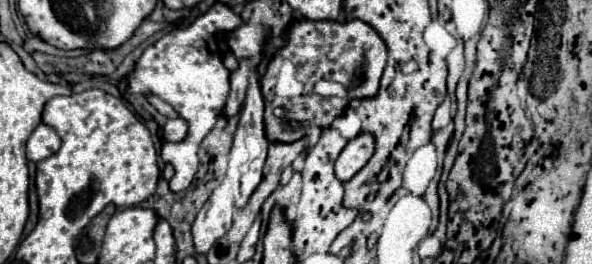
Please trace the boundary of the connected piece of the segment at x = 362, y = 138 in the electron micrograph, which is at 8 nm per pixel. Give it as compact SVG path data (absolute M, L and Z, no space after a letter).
M360 133L346 143L342 153L336 159L336 177L340 181L352 179L372 157L374 137L370 133Z

